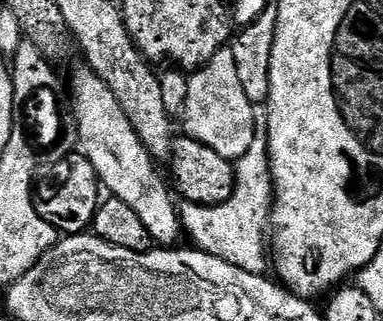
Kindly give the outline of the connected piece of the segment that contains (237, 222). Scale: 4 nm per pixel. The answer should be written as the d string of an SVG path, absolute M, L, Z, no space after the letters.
M257 143L243 158L235 162L235 182L236 191L224 202L229 205L229 258L227 263L231 263L246 271L257 274L266 273L267 260L263 248L259 241L246 238L241 234L241 229L245 224L243 220L249 218L251 225L258 224L262 216L268 217L271 212L273 199L275 196L275 177L272 173L271 157L268 153L268 147L264 143Z

